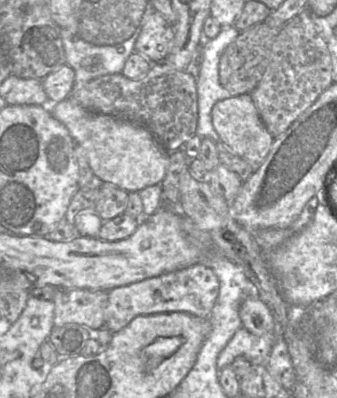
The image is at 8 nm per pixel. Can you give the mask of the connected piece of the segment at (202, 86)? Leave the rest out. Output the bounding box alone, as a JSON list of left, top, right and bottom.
[196,26,240,142]

